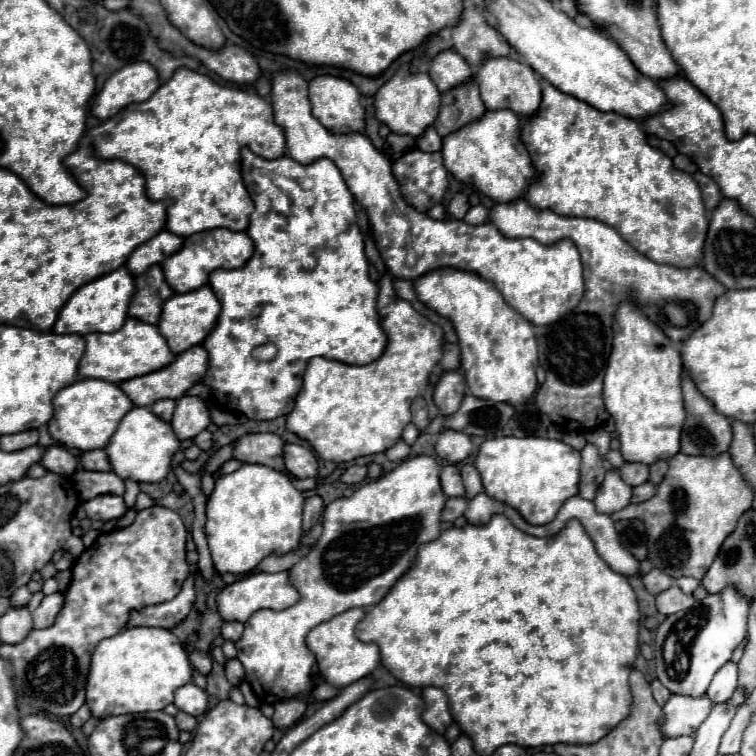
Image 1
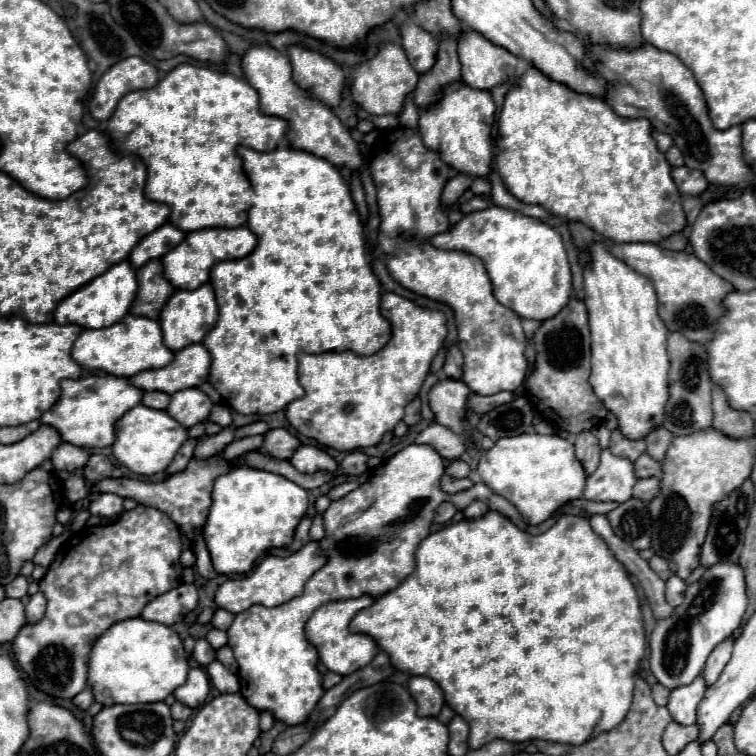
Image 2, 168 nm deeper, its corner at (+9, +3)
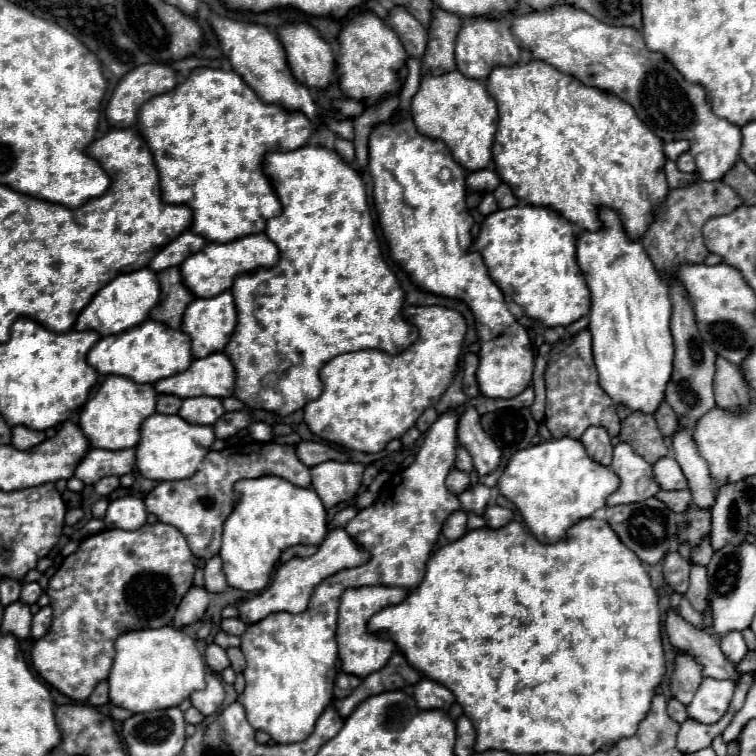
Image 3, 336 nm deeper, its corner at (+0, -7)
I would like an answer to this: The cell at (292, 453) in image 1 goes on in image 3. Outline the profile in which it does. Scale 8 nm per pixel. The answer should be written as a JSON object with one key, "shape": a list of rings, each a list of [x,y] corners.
{"shape":[[[329,460],[311,468],[311,486],[319,494],[325,508],[333,508],[339,502],[351,500],[359,492],[363,470],[363,464]]]}

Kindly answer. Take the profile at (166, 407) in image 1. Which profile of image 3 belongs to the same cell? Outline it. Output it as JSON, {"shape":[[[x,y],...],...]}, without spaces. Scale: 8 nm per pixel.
{"shape":[[[161,394],[157,398],[157,412],[161,414],[177,414],[181,408],[181,398],[173,394]]]}

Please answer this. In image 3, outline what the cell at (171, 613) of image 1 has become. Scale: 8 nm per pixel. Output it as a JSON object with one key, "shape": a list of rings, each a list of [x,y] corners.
{"shape":[[[193,586],[189,590],[189,594],[185,594],[185,598],[181,600],[181,606],[177,608],[177,612],[173,616],[173,626],[175,628],[183,628],[187,624],[199,622],[205,616],[207,606],[209,606],[207,590]]]}

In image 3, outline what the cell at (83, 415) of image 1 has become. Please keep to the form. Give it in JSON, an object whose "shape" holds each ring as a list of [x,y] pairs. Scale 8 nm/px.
{"shape":[[[107,376],[105,382],[99,386],[97,394],[83,406],[79,426],[93,448],[105,450],[135,448],[141,438],[139,430],[143,420],[155,414],[155,402],[157,392],[153,390],[153,384],[137,384],[125,376]]]}

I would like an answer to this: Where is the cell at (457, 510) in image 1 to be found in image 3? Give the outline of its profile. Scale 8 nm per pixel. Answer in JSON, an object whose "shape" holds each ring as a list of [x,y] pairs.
{"shape":[[[457,510],[457,512],[453,512],[453,514],[445,520],[443,536],[453,542],[453,540],[461,538],[465,532],[467,532],[467,514],[465,514],[463,510]]]}

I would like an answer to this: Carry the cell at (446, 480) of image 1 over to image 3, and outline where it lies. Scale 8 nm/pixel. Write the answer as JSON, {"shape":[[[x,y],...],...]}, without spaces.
{"shape":[[[475,484],[471,488],[467,488],[463,494],[459,494],[461,500],[461,508],[465,512],[473,512],[477,516],[483,516],[487,504],[491,502],[491,488],[483,486],[483,484]]]}

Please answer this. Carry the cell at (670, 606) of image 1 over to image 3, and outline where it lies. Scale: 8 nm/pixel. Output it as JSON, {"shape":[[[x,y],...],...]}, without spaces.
{"shape":[[[687,598],[681,600],[679,614],[681,614],[681,618],[685,618],[691,626],[695,626],[695,628],[703,628],[703,616],[701,616],[701,614],[699,614],[691,604],[689,604]]]}

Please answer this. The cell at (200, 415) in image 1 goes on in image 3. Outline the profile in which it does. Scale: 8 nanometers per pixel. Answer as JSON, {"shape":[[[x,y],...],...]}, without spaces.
{"shape":[[[197,396],[185,398],[179,410],[179,416],[191,424],[215,424],[225,414],[225,408],[219,398]]]}

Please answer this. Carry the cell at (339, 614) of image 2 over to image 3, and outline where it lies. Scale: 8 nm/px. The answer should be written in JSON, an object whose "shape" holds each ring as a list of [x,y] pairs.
{"shape":[[[359,586],[359,588],[347,588],[341,596],[339,606],[339,624],[337,624],[337,644],[339,644],[339,658],[343,662],[343,670],[347,674],[355,674],[359,678],[369,676],[371,672],[381,670],[385,662],[395,652],[393,640],[383,640],[375,634],[369,634],[367,620],[381,608],[403,602],[409,592],[405,588],[397,586]]]}

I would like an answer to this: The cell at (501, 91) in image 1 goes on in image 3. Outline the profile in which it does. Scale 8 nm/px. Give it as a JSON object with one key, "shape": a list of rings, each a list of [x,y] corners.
{"shape":[[[465,18],[455,40],[455,64],[461,74],[475,80],[485,80],[495,66],[513,66],[521,58],[521,48],[515,42],[507,18]]]}

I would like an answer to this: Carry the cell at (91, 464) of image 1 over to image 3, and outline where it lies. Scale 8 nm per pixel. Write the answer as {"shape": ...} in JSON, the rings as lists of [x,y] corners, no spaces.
{"shape":[[[107,476],[107,478],[101,478],[97,484],[95,484],[95,492],[101,494],[101,496],[109,496],[113,490],[119,488],[119,478],[117,476]]]}

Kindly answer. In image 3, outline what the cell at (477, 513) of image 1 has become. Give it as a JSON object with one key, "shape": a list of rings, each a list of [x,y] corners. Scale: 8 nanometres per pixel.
{"shape":[[[489,506],[485,510],[483,518],[485,518],[489,528],[501,528],[501,526],[509,524],[515,518],[515,514],[509,508],[503,508],[503,506]]]}

